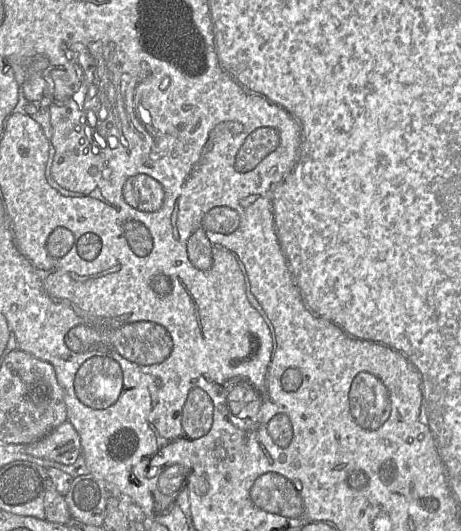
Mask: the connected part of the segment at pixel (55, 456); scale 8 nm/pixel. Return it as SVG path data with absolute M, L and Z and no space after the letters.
M67 420L40 440L27 444L27 453L37 458L73 464L81 453L81 441L74 426Z

